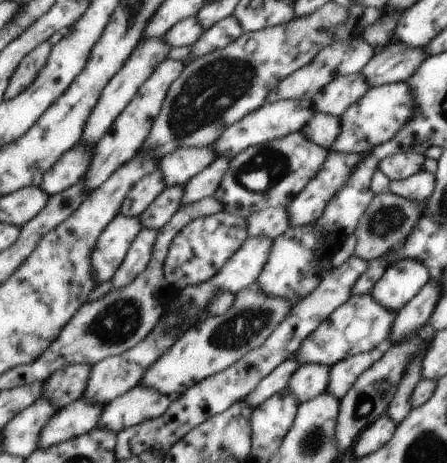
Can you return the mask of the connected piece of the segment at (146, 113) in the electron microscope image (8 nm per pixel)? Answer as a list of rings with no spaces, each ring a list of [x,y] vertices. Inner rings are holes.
[[[168,57],[166,61],[158,65],[157,71],[142,85],[141,91],[137,93],[129,107],[114,121],[110,131],[95,146],[94,161],[84,180],[88,194],[100,189],[114,175],[114,172],[132,161],[145,148],[146,141],[149,140],[150,133],[153,132],[154,122],[161,115],[162,108],[165,107],[170,88],[182,75],[186,66],[187,63]]]

